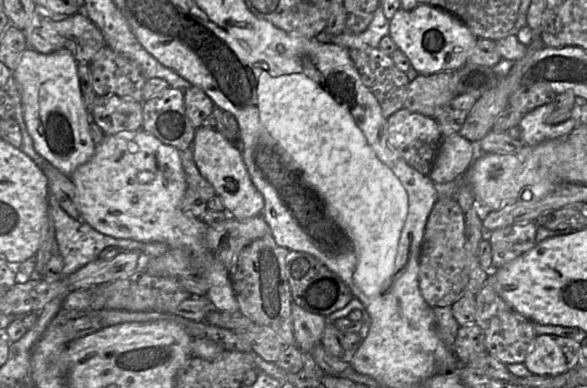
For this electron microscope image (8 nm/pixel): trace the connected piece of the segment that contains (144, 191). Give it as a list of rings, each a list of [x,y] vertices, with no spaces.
[[[142,129],[105,136],[102,143],[95,147],[93,157],[80,165],[72,173],[71,179],[76,187],[77,207],[83,221],[98,232],[114,238],[139,242],[164,242],[170,249],[185,250],[192,260],[192,271],[208,281],[209,288],[205,296],[213,304],[213,309],[222,312],[239,310],[228,268],[206,247],[205,234],[209,226],[200,218],[186,216],[181,210],[183,196],[188,185],[180,151],[177,148],[162,143]]]

